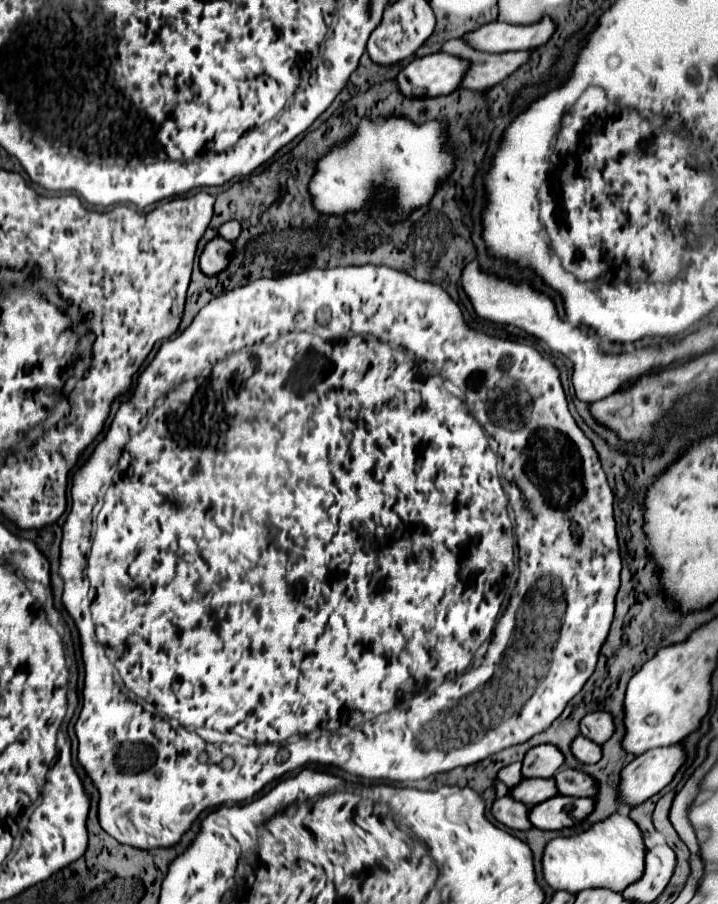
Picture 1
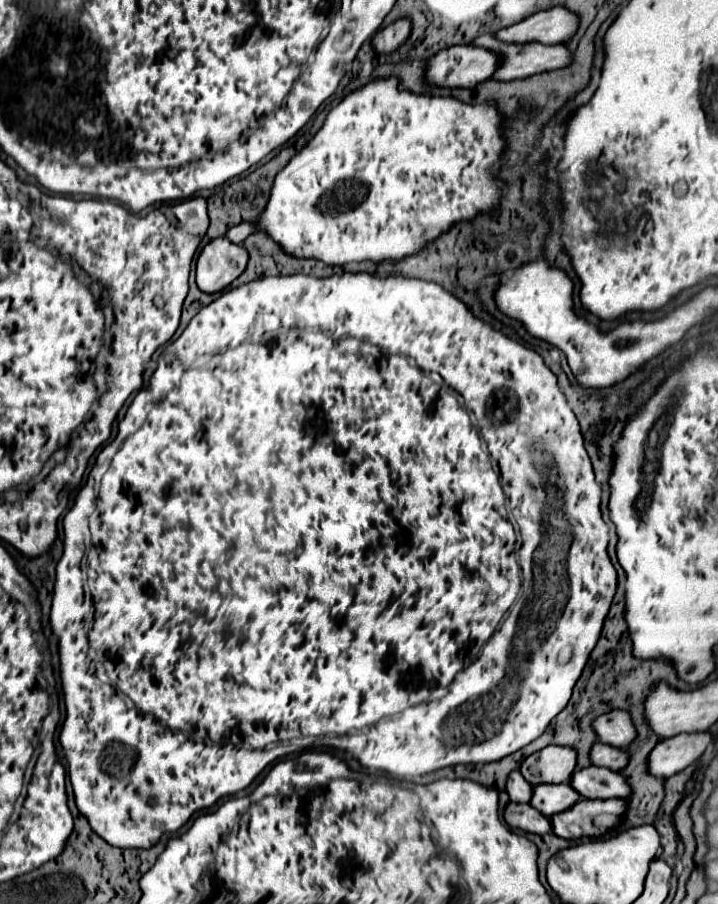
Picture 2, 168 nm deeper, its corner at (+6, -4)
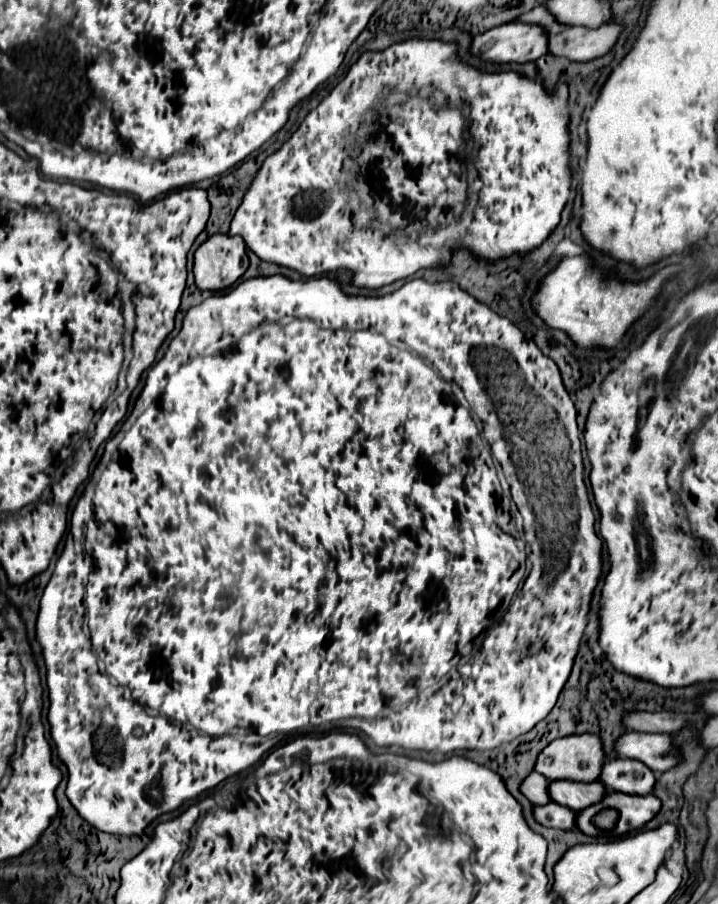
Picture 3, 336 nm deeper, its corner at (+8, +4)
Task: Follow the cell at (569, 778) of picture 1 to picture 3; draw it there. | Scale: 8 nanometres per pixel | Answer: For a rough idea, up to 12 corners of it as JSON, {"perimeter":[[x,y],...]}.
{"perimeter":[[639,760],[603,764],[601,782],[623,794],[651,794],[655,772]]}

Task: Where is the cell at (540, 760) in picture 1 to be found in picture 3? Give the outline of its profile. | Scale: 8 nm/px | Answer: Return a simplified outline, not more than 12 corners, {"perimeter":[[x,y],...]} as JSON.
{"perimeter":[[597,734],[557,738],[537,758],[547,780],[595,782],[605,760]]}

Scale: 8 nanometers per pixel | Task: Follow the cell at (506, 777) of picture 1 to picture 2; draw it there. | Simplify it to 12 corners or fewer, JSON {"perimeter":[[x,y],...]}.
{"perimeter":[[513,770],[507,778],[511,802],[529,802],[533,786]]}

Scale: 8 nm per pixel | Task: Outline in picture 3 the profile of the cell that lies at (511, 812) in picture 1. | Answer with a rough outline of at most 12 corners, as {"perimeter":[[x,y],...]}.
{"perimeter":[[561,804],[535,806],[547,828],[577,830],[577,812]]}

